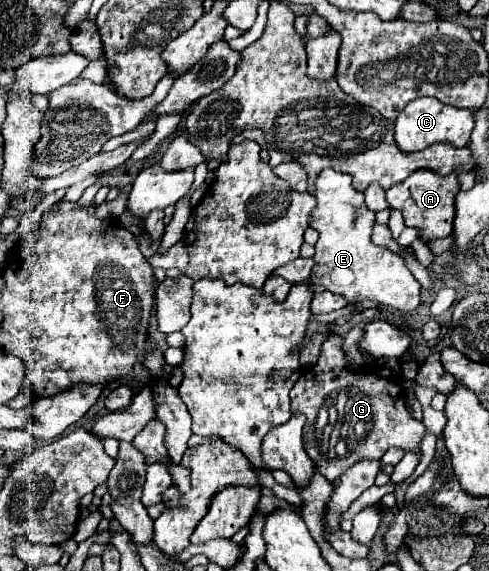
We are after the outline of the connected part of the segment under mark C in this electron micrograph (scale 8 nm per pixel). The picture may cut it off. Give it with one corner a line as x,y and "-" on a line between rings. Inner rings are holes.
417,98
415,102
409,102
395,120
395,144
399,150
405,150
405,154
413,154
419,150
425,150
431,144
447,142
451,146
467,146
471,130
473,130
473,112
467,108
453,108
437,98

